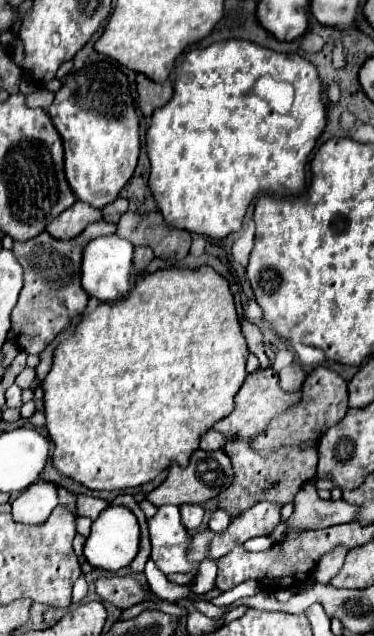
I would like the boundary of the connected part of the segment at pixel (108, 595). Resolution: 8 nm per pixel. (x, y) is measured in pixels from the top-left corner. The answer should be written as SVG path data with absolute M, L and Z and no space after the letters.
M106 576L96 580L96 592L102 600L126 610L144 600L144 590L134 576Z

